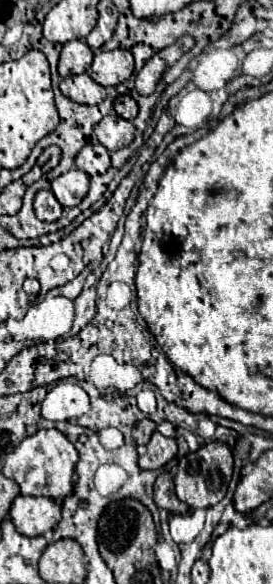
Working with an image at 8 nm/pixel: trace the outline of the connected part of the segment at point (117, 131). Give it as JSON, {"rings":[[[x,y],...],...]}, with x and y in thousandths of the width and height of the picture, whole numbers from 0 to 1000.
{"rings":[[[399,193],[355,211],[348,231],[377,252],[392,252],[399,259],[429,259],[487,241],[495,214],[465,204],[443,204],[421,193]]]}

